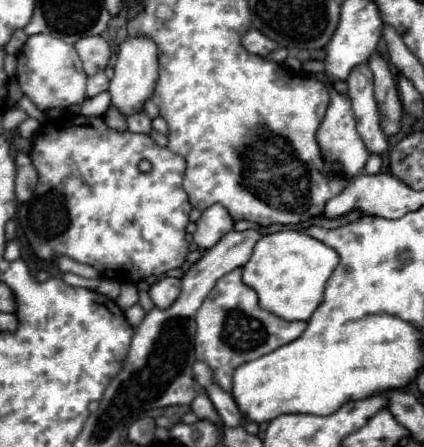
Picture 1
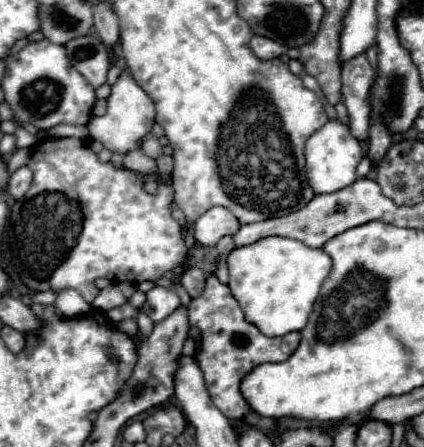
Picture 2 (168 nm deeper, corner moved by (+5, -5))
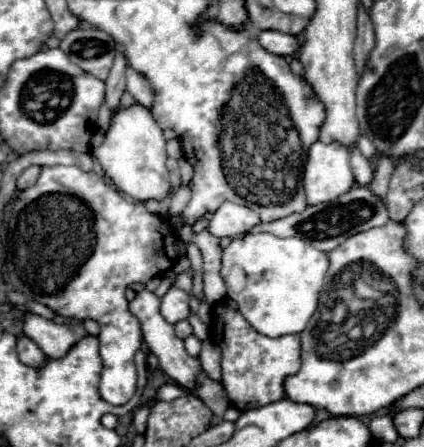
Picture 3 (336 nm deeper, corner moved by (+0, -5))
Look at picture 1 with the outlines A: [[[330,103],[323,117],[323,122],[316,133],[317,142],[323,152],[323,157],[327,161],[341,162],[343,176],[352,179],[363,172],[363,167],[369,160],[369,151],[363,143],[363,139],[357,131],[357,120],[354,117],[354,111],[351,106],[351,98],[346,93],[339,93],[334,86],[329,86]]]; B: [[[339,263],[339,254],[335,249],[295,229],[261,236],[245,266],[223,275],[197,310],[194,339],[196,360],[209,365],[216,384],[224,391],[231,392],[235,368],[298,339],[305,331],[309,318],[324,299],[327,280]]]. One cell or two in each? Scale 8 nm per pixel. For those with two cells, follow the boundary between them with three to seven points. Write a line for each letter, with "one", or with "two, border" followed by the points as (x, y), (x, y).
A: one
B: two, border (242, 267), (242, 280), (255, 291), (258, 304), (262, 308), (286, 320), (307, 322)

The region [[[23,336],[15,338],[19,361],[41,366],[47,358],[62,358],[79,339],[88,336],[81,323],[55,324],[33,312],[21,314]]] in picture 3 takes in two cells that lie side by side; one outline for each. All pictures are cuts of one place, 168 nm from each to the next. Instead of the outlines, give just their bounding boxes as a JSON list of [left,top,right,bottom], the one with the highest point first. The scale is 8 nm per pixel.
[[21,312,88,358],[15,335,45,366]]

